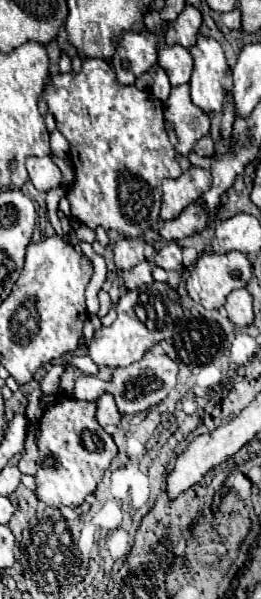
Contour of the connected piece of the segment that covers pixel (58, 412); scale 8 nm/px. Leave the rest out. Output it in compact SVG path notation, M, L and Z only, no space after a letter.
M61 395L53 405L49 405L39 419L37 447L39 447L39 471L35 475L37 481L37 497L51 507L79 507L87 495L91 495L103 473L109 469L113 457L117 455L117 445L111 435L103 431L103 427L95 419L97 403L79 401L69 395Z

